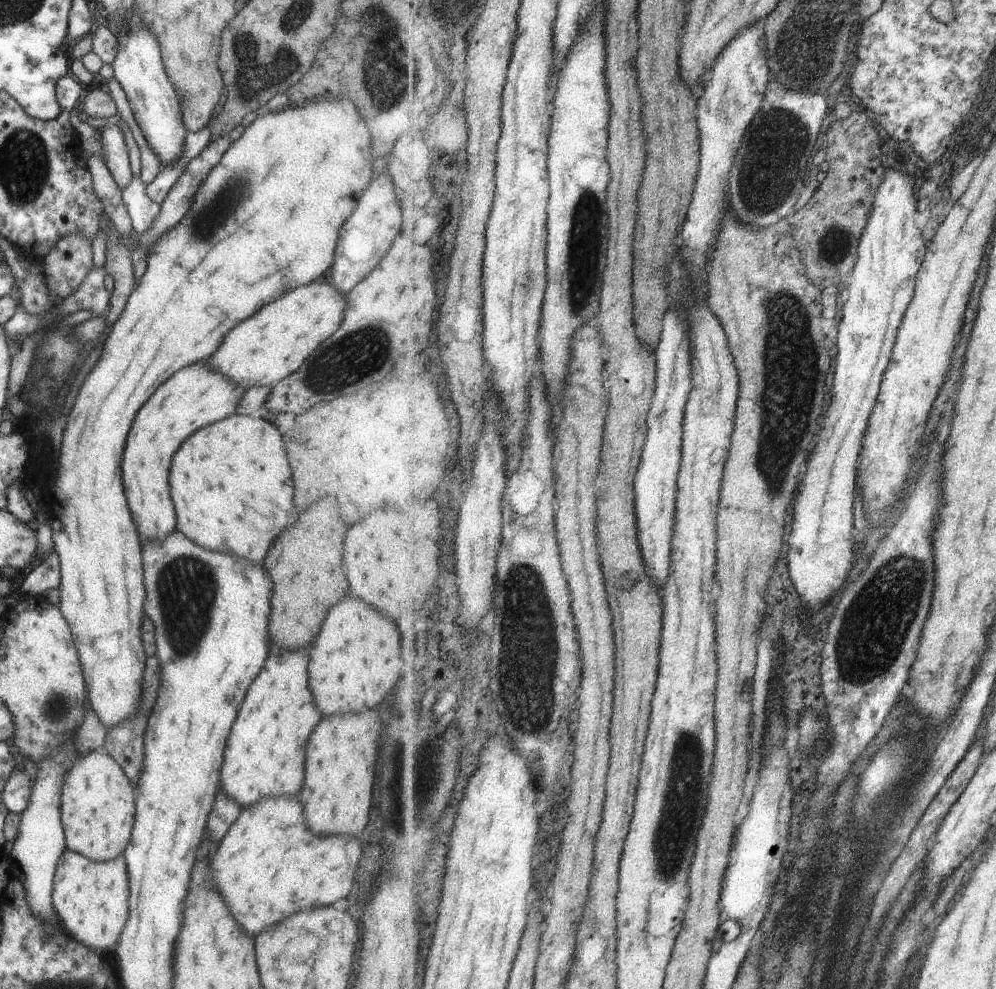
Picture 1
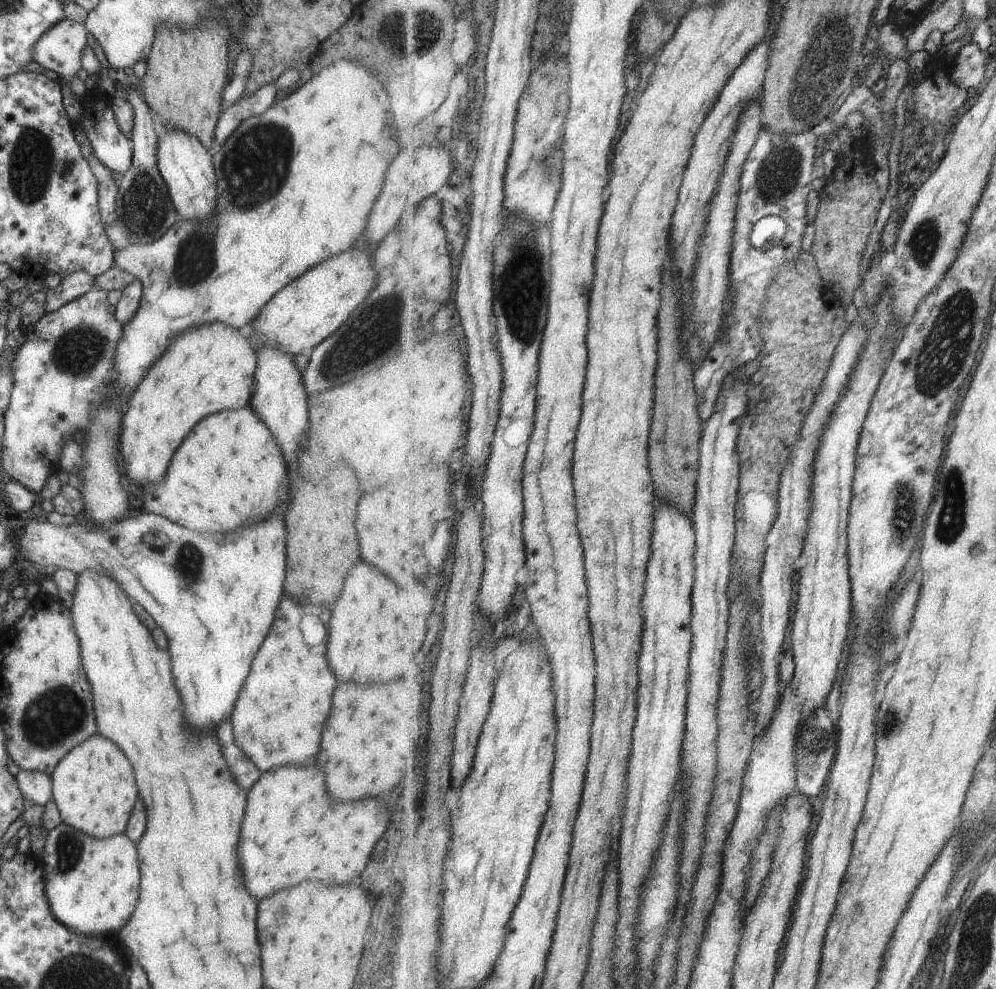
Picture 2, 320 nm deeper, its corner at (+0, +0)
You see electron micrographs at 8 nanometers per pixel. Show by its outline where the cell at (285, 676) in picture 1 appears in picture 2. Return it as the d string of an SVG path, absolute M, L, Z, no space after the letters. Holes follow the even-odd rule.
M283 594L275 610L275 620L263 644L255 652L251 668L237 694L237 700L235 700L230 716L233 742L244 756L251 760L251 764L259 770L260 774L271 768L279 768L279 766L313 764L315 754L319 752L319 736L321 736L321 728L327 718L327 712L331 708L331 694L333 694L333 688L337 686L337 680L327 668L325 638L319 644L307 644L303 640L303 632L299 630L299 622L303 616L309 616L307 612L319 612L323 616L323 626L327 626L329 614L323 614L323 610L327 608L311 606L311 604L297 604L297 600Z

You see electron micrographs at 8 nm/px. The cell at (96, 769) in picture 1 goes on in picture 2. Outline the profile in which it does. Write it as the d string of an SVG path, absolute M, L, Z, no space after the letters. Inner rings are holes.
M97 733L71 748L57 762L50 782L51 797L62 823L97 840L123 832L129 812L138 798L129 760L110 739Z

